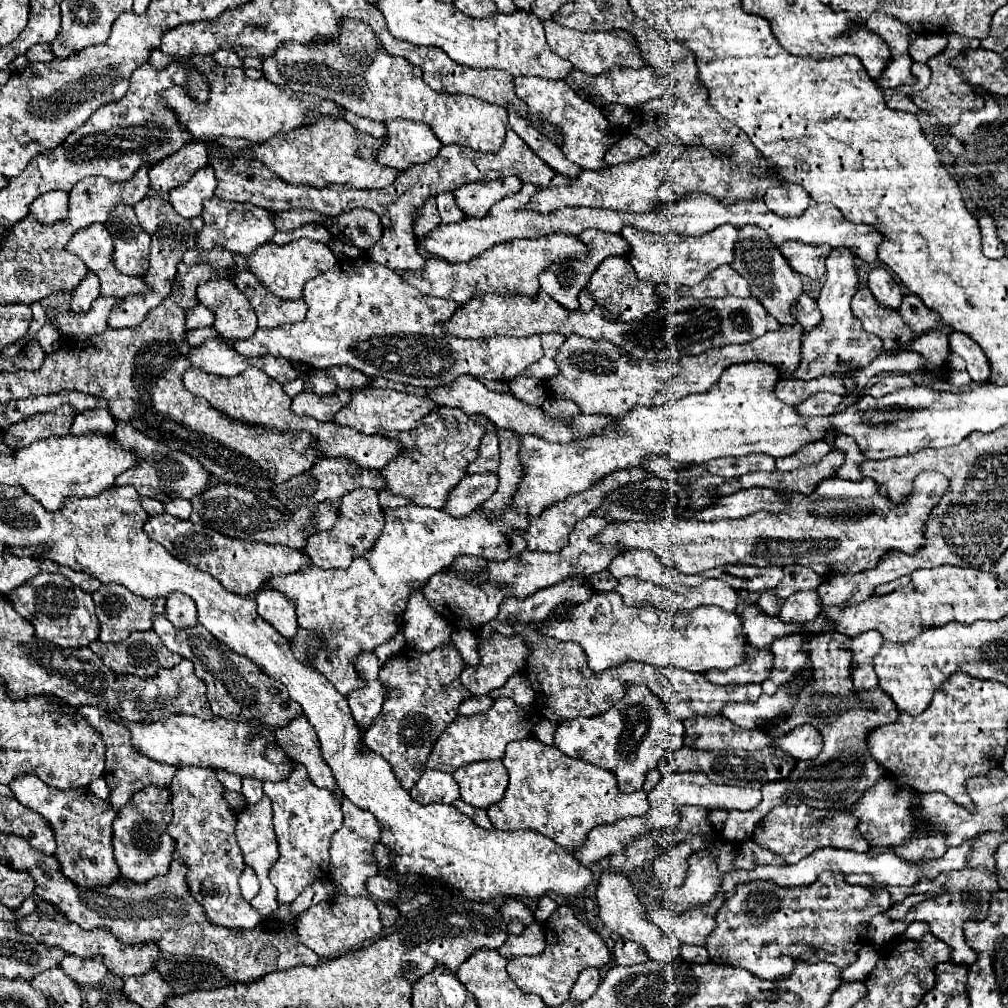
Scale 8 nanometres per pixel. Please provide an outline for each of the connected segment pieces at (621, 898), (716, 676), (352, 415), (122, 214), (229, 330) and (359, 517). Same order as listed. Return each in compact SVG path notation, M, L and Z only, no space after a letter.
M610 871L610 873L602 873L600 875L600 885L596 887L596 901L598 901L598 917L600 921L614 933L618 933L624 939L636 941L640 943L648 957L652 961L660 961L660 963L672 963L676 959L680 959L680 941L676 937L670 935L662 935L662 931L658 931L658 927L654 927L652 923L644 921L644 907L638 903L638 897L628 881L626 875Z
M746 647L746 659L726 671L706 671L704 679L718 685L730 685L730 683L762 683L770 677L772 669L772 653L766 649L754 649Z
M362 389L358 393L352 393L352 401L348 407L338 411L336 423L342 423L346 427L352 427L364 435L376 435L376 433L400 433L400 431L412 431L420 425L420 421L436 407L436 403L428 397L418 395L406 395L392 389Z
M116 207L104 223L114 239L114 267L124 275L144 277L150 267L150 235L138 225L132 207Z
M210 279L198 285L200 305L214 311L214 327L226 339L246 339L256 329L256 313L246 295L230 279Z
M354 489L350 493L346 493L340 499L340 519L338 523L324 533L314 533L308 543L306 543L306 555L310 557L310 561L322 569L344 569L352 563L354 557L366 553L370 547L374 547L374 543L378 541L382 527L384 527L384 513L382 507L378 505L378 491L374 489Z

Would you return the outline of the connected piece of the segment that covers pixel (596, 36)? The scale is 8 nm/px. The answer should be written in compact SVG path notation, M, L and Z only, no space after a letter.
M544 21L544 29L546 29L546 41L548 41L550 49L554 53L558 53L562 59L568 59L576 69L586 71L590 75L600 75L600 73L608 71L610 67L634 67L634 69L638 69L644 65L644 57L638 51L638 43L636 43L634 35L624 31L624 29L602 31L602 33L582 33L576 29L562 27L554 21Z

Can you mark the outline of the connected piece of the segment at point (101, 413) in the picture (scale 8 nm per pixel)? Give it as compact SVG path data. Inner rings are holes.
M100 407L80 411L72 423L74 435L86 433L86 431L104 431L106 435L110 435L114 429L116 429L116 419L108 409L100 409Z

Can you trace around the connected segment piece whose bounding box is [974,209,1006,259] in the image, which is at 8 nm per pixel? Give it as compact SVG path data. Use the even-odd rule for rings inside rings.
M976 209L974 211L978 223L980 223L980 231L982 231L982 251L988 259L1000 259L1006 255L1006 245L1000 241L998 237L998 229L996 229L996 221L984 211L984 209Z

